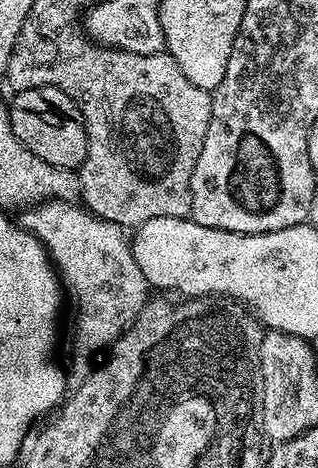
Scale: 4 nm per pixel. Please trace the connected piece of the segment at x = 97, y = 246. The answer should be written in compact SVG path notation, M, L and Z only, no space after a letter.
M55 200L21 209L19 214L19 226L27 234L33 234L48 249L48 256L60 275L61 283L67 289L68 286L72 289L72 298L76 301L77 356L88 358L91 354L99 355L107 351L108 347L113 346L131 328L132 322L150 300L148 281L146 276L142 276L142 268L138 268L138 260L134 260L132 244L125 227L107 222L105 218L97 218L81 205Z

